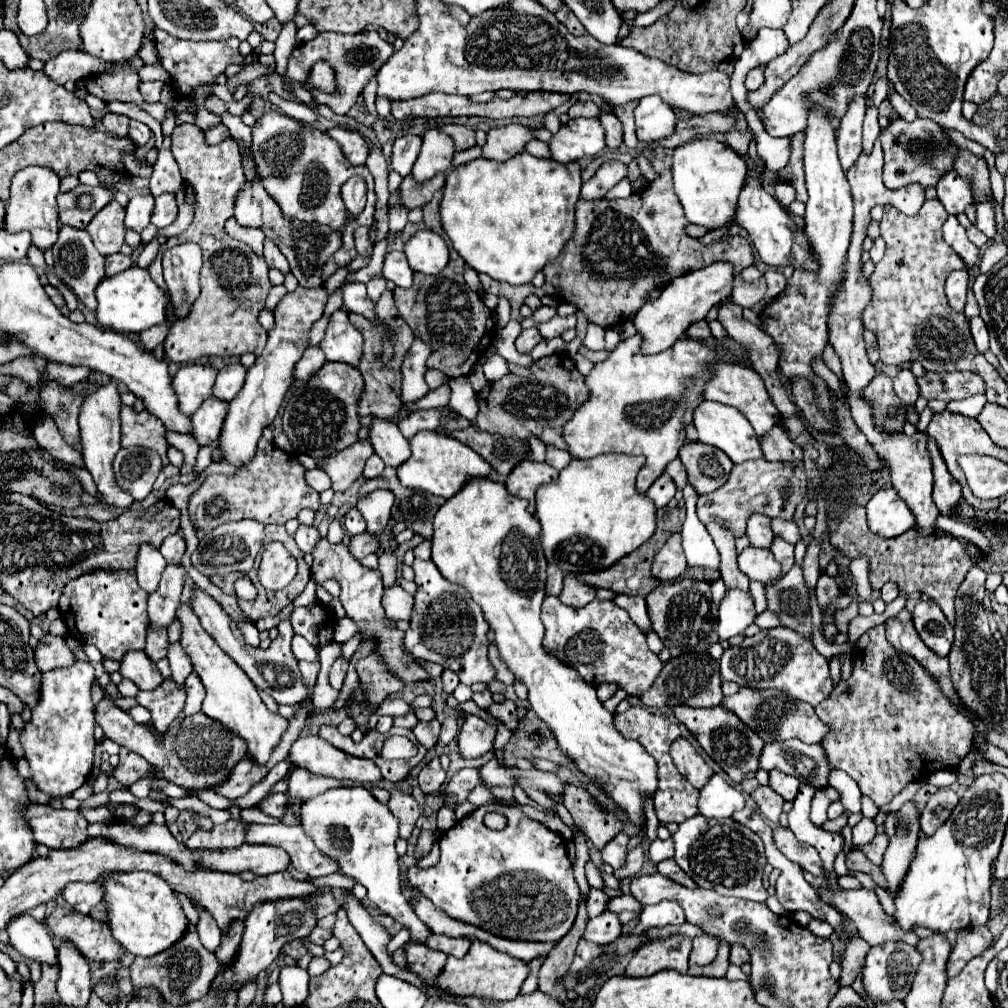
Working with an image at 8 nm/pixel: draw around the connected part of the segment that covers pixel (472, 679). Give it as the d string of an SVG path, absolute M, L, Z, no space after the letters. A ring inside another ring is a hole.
M416 559L412 569L416 573L418 591L414 595L416 603L410 619L410 629L404 635L404 645L408 647L408 651L418 659L424 657L426 661L436 661L446 669L458 671L460 683L468 687L480 681L492 681L494 667L486 657L490 645L486 639L488 623L484 621L480 607L462 587L446 581L432 561Z

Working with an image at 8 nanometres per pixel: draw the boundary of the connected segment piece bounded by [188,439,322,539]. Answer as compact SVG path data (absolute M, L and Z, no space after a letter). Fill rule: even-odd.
M266 439L258 443L256 457L248 465L240 467L234 475L208 475L188 503L190 521L196 529L198 539L208 535L218 525L240 519L256 519L266 525L284 525L286 521L296 519L298 511L304 507L318 511L322 505L318 501L318 493L304 479L302 463L294 455L288 455Z

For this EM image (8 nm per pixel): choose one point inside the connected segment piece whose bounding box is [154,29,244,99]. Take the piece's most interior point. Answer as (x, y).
(192, 64)

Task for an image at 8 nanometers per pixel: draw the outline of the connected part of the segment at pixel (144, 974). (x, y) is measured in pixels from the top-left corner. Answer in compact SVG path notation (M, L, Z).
M188 923L188 933L184 933L184 937L176 941L172 949L166 949L156 957L136 957L134 963L130 965L130 979L134 987L146 987L146 985L156 987L162 993L162 997L172 1005L186 1005L196 999L202 999L208 993L208 987L218 973L218 967L220 963L216 955L208 953L208 949L200 945L194 923Z

